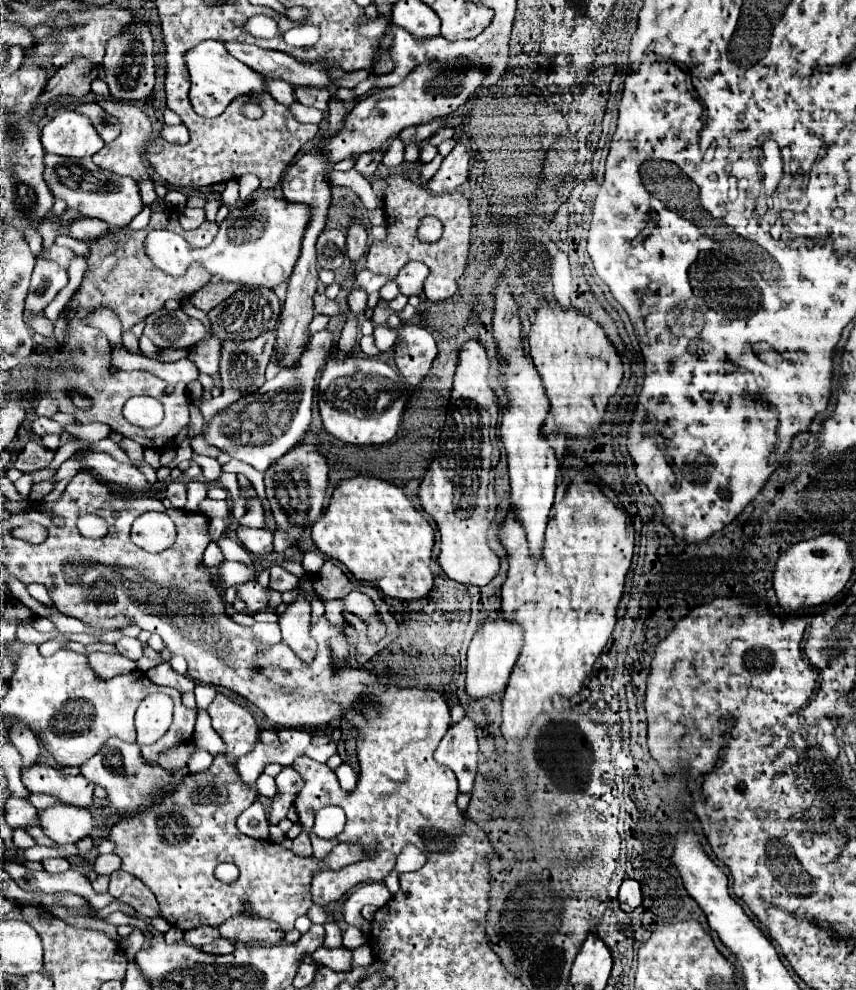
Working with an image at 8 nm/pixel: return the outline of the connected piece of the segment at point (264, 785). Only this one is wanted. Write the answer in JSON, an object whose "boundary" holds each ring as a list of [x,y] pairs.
{"boundary":[[[262,773],[256,781],[256,787],[258,787],[258,793],[264,795],[264,797],[274,797],[276,795],[276,783],[274,783],[274,777],[268,777],[266,773]]]}

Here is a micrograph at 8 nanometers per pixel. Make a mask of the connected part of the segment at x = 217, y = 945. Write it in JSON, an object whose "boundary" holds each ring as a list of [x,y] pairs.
{"boundary":[[[220,937],[220,939],[216,939],[214,943],[210,943],[210,945],[204,945],[202,947],[202,951],[204,953],[212,953],[212,955],[228,955],[228,953],[232,953],[234,951],[234,943],[232,941],[228,941],[228,939],[224,939],[224,937]]]}

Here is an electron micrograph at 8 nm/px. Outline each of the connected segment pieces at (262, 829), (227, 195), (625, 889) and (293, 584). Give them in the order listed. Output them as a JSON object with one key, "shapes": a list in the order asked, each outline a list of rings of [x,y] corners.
{"shapes":[[[[254,803],[252,807],[248,807],[238,817],[238,829],[252,839],[266,841],[268,839],[268,819],[264,813],[264,807],[260,803]]],[[[236,179],[226,183],[226,189],[222,193],[222,201],[224,201],[224,205],[236,205],[236,201],[238,201],[238,181]]],[[[626,879],[626,881],[622,881],[618,899],[620,899],[620,907],[622,907],[622,911],[626,911],[626,913],[634,911],[634,909],[642,903],[640,883],[634,881],[634,879]]],[[[280,565],[270,567],[269,587],[278,592],[291,591],[299,586],[299,578],[286,571]]]]}

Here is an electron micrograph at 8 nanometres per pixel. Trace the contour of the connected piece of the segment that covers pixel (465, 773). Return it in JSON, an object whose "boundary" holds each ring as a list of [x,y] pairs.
{"boundary":[[[468,717],[452,723],[446,735],[442,737],[436,753],[436,761],[448,765],[460,785],[462,793],[470,793],[476,777],[476,757],[478,757],[478,741],[476,741],[476,723]]]}

